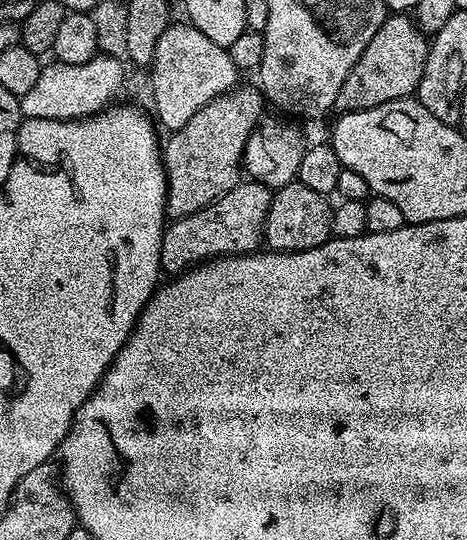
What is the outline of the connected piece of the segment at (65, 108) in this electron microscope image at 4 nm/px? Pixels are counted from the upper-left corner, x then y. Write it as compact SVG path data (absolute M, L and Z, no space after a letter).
M96 55L88 62L76 66L44 64L41 75L37 75L37 83L33 83L30 91L19 98L20 114L24 118L79 121L83 117L92 117L95 113L103 112L123 89L124 62L120 61L115 57Z

